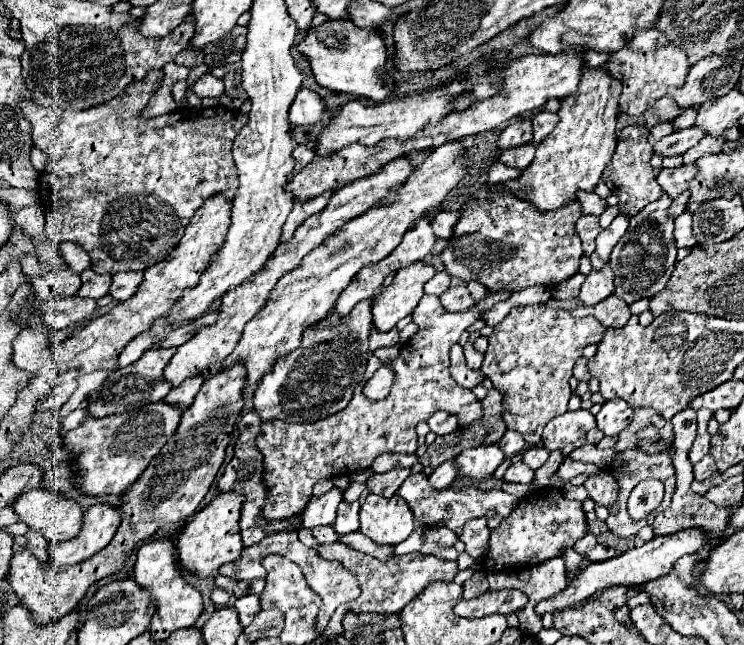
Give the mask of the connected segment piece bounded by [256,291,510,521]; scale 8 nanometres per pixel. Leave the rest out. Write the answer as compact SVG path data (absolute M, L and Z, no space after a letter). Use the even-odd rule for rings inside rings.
M500 291L500 293L490 293L486 299L478 301L472 309L464 313L450 313L442 307L440 299L436 295L424 295L414 309L412 317L414 323L420 327L418 333L402 345L400 357L396 357L388 367L394 371L394 385L392 391L386 399L372 401L362 395L362 383L356 387L352 401L348 403L346 409L338 411L336 415L330 415L326 419L314 421L314 423L262 423L262 431L256 439L256 445L264 457L264 487L268 491L268 503L264 503L264 517L268 521L274 519L290 519L296 513L300 513L306 503L312 497L312 487L320 479L330 479L330 477L340 477L340 475L352 475L356 471L364 471L372 465L372 461L382 455L382 453L414 453L416 451L416 425L420 421L426 421L430 415L436 411L448 411L458 415L460 427L470 425L472 421L482 417L482 405L474 397L474 393L462 385L458 385L452 375L450 375L450 347L458 343L460 335L476 321L480 319L480 313L490 309L494 303L508 299L510 293Z

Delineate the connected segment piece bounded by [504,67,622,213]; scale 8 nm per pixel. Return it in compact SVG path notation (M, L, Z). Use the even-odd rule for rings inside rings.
M606 67L584 69L578 91L562 99L558 127L536 147L536 157L530 167L522 171L522 177L504 183L504 187L518 199L532 203L542 213L556 211L574 201L578 191L592 193L604 167L614 155L620 91L620 81L612 79Z

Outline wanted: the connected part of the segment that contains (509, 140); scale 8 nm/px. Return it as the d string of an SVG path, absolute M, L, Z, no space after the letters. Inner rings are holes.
M518 119L516 123L512 123L510 127L506 127L500 133L498 145L500 149L512 149L512 147L520 147L526 143L532 143L534 131L532 131L532 119Z

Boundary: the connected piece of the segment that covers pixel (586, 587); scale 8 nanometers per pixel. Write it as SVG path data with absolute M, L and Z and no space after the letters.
M686 529L686 531L678 531L674 535L654 537L652 541L644 543L642 547L634 547L634 549L630 549L630 551L614 557L614 559L606 559L606 561L600 561L600 563L590 563L590 565L586 565L584 569L578 571L578 575L570 581L570 585L562 593L558 593L552 599L540 601L536 605L536 613L544 615L544 613L554 613L554 611L560 611L560 609L568 609L568 607L572 607L576 603L586 601L586 597L594 595L598 589L604 589L608 585L630 587L630 585L642 585L646 581L658 579L662 575L666 575L682 555L700 551L706 545L706 541L708 541L708 537L702 531Z

